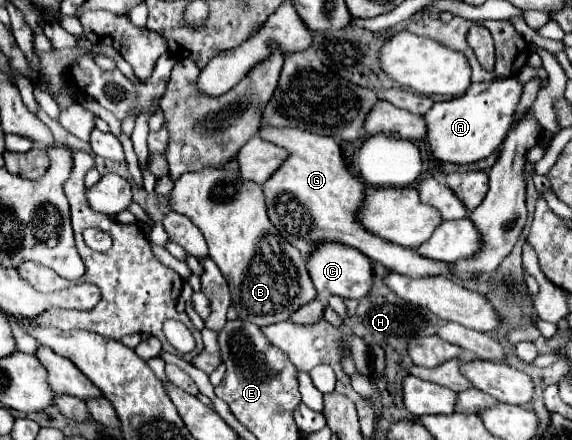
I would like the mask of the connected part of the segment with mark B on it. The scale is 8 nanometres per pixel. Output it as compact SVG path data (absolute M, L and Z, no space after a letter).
M236 160L226 164L224 170L208 166L202 172L182 174L170 192L168 206L188 216L204 234L208 256L228 282L232 306L240 320L248 320L260 328L276 324L288 320L294 310L316 298L306 262L272 226L260 184L244 180Z

